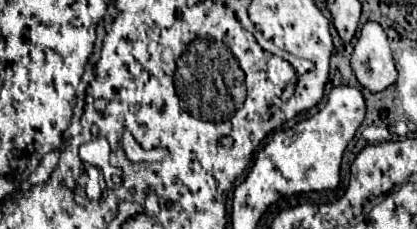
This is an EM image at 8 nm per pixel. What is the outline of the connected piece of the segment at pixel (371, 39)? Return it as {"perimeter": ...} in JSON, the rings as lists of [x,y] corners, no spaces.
{"perimeter":[[[366,22],[362,26],[350,64],[358,82],[372,92],[382,92],[396,82],[398,74],[388,46],[388,36],[378,22]]]}

